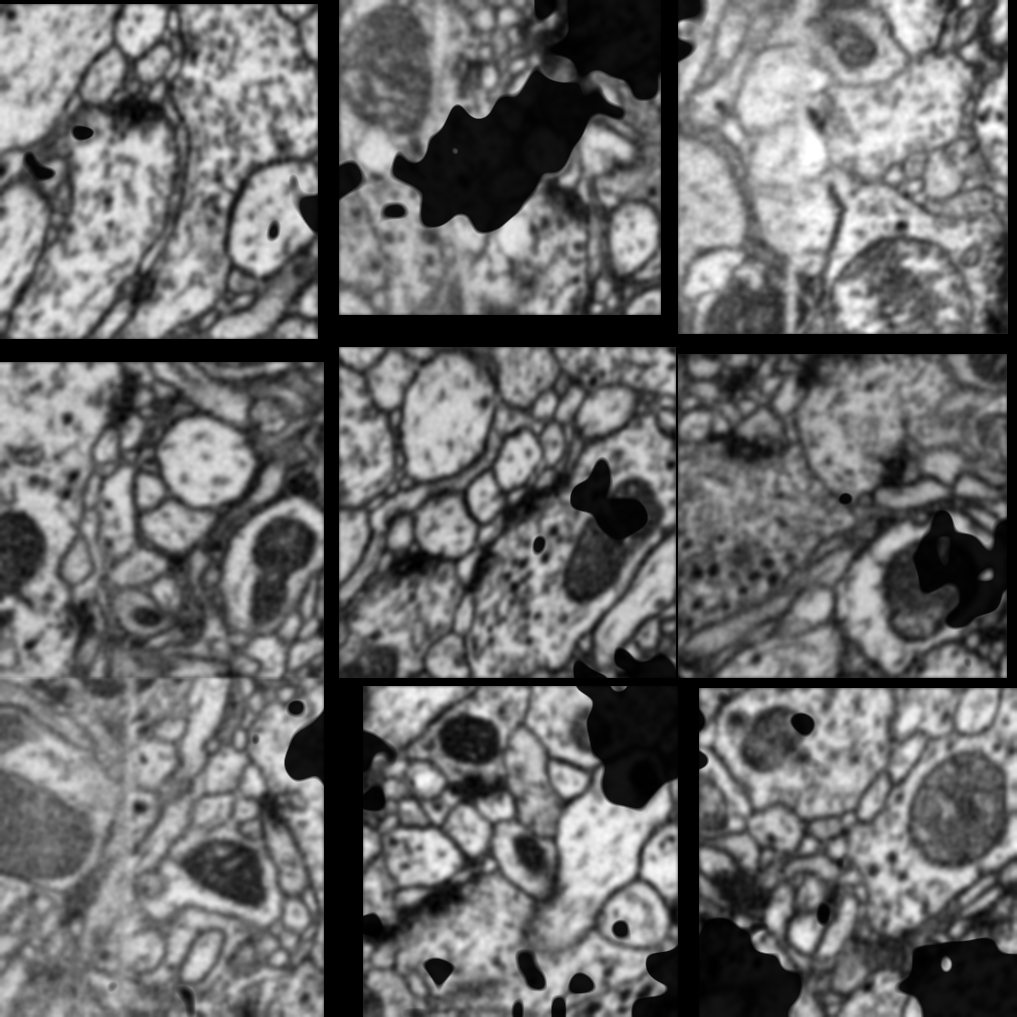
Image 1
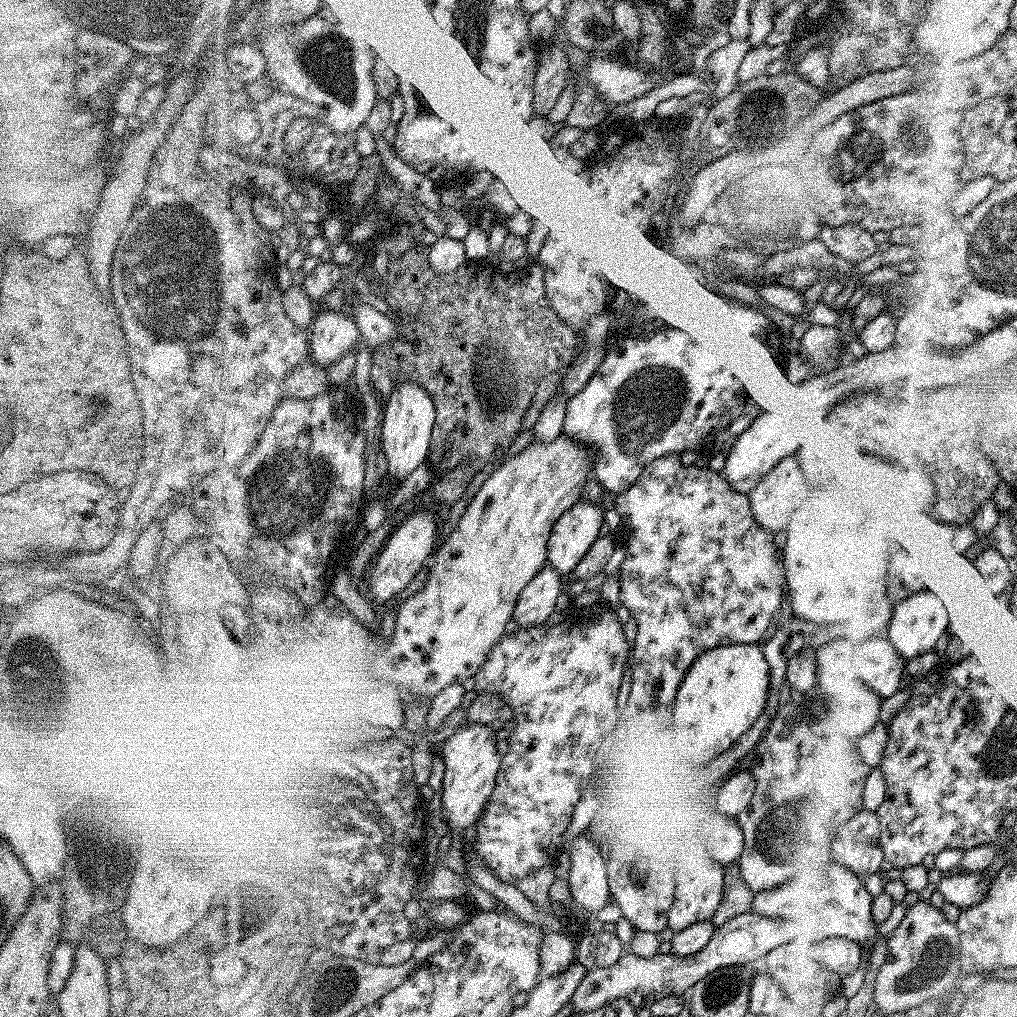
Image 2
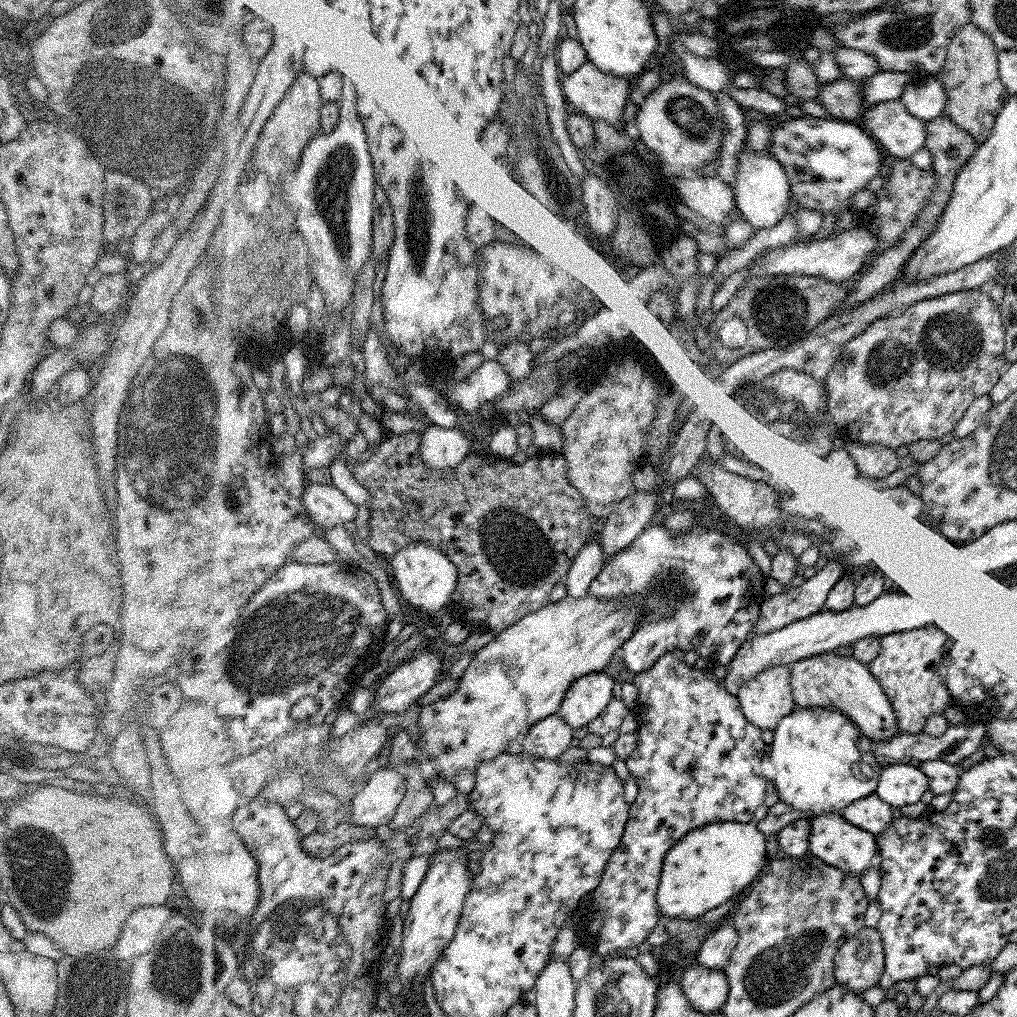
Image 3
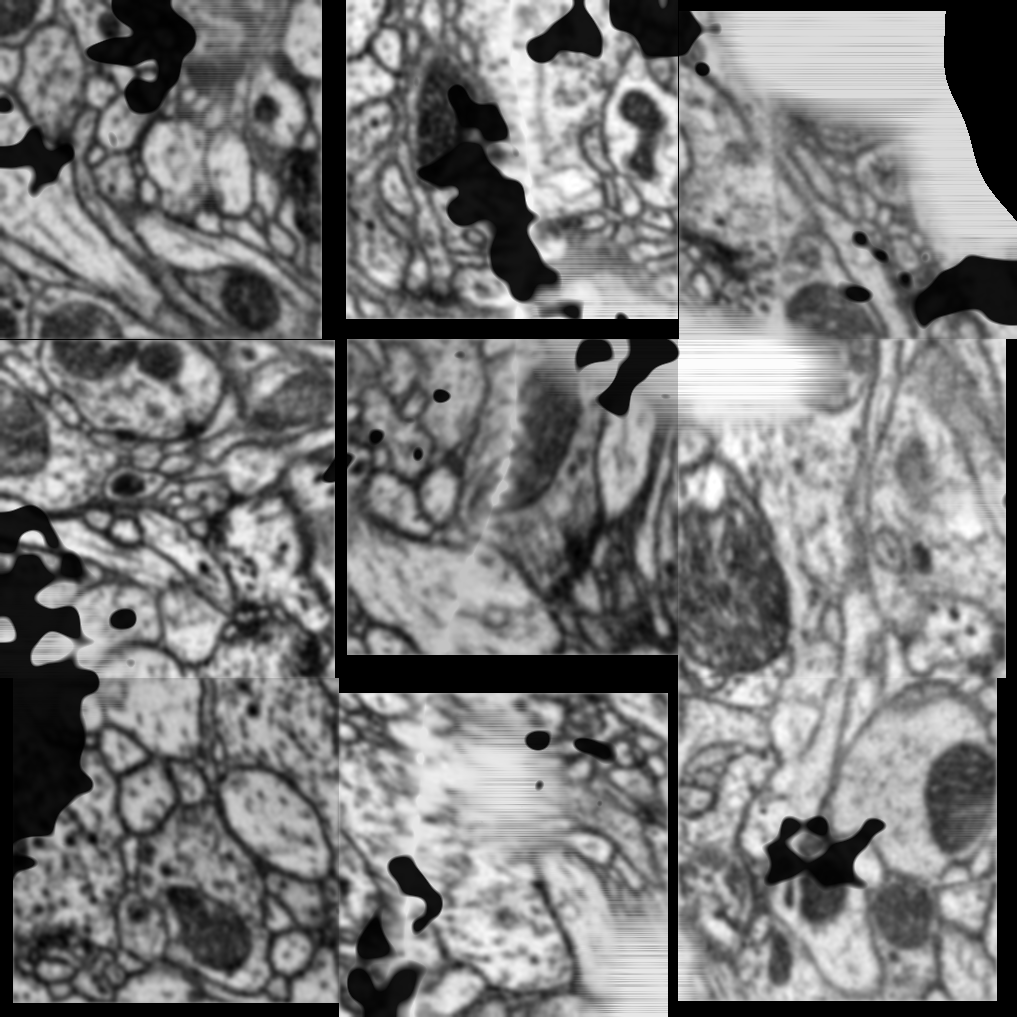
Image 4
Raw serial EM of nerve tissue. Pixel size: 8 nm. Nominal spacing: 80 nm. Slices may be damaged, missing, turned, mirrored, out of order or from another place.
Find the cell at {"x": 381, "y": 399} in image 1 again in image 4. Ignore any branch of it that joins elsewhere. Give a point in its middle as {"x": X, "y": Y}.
{"x": 191, "y": 628}

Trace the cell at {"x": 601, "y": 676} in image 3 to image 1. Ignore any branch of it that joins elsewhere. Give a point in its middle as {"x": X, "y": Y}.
{"x": 139, "y": 25}

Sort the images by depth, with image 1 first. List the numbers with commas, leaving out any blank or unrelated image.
1, 2, 3, 4

